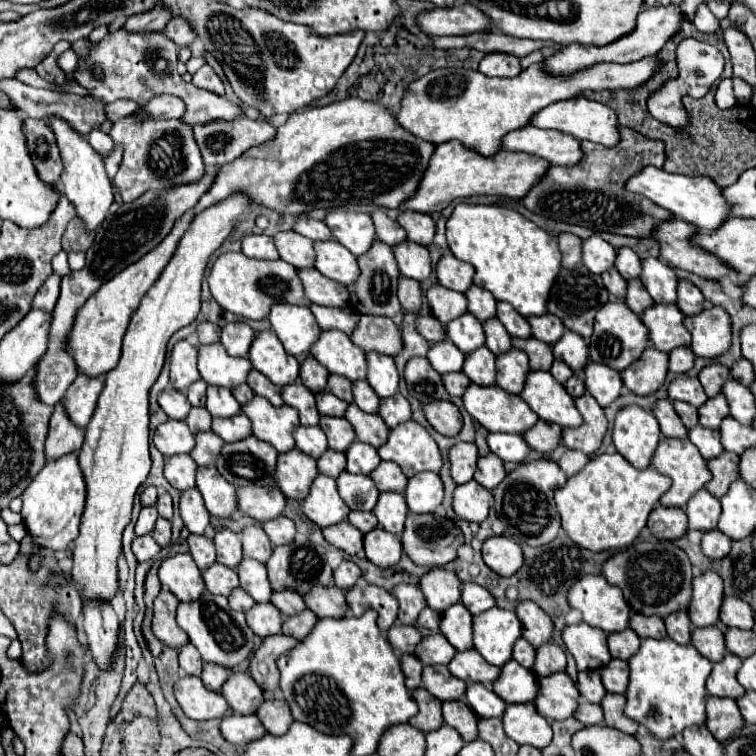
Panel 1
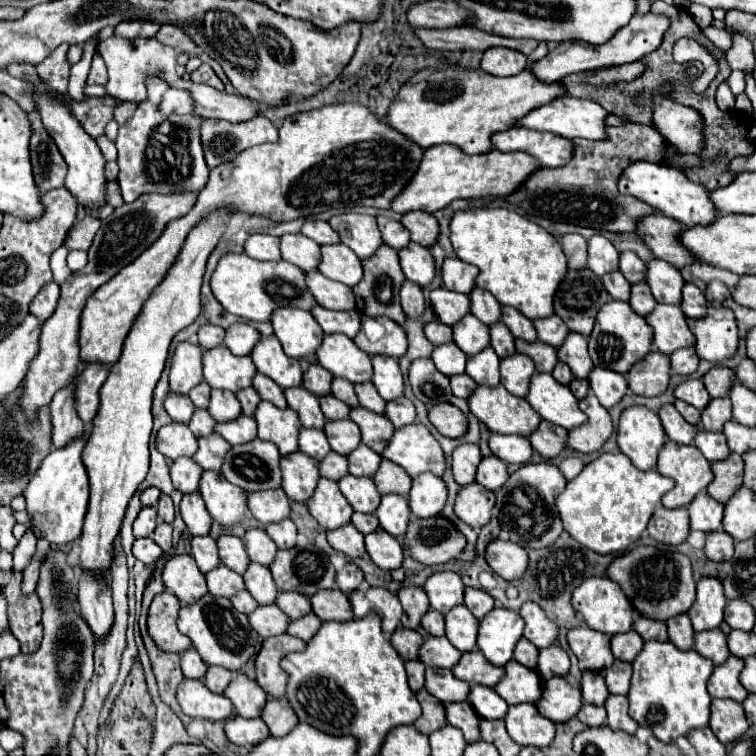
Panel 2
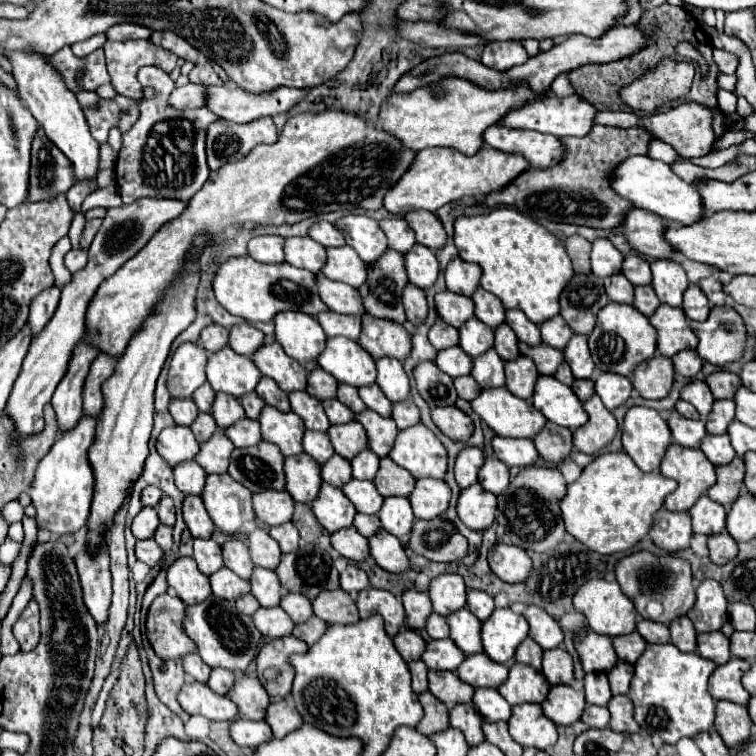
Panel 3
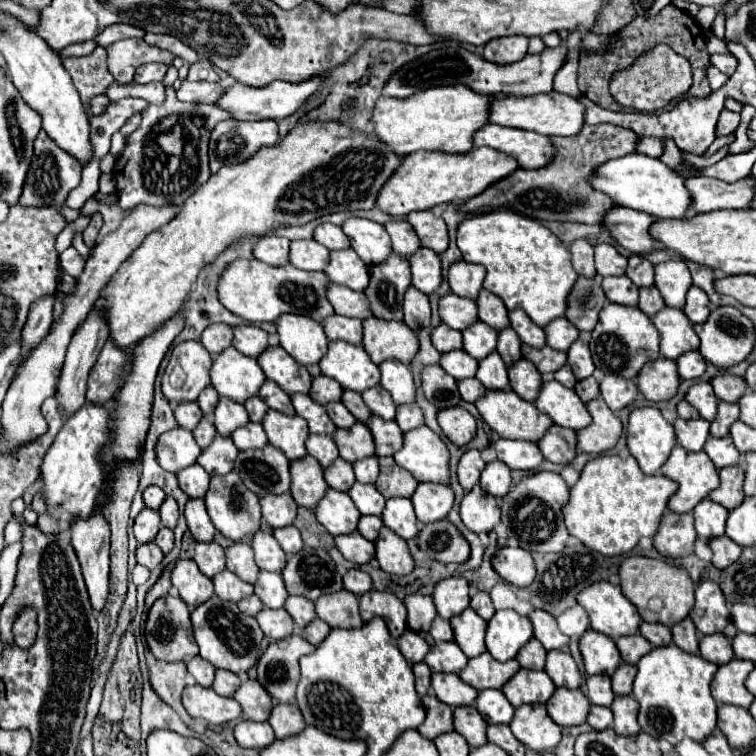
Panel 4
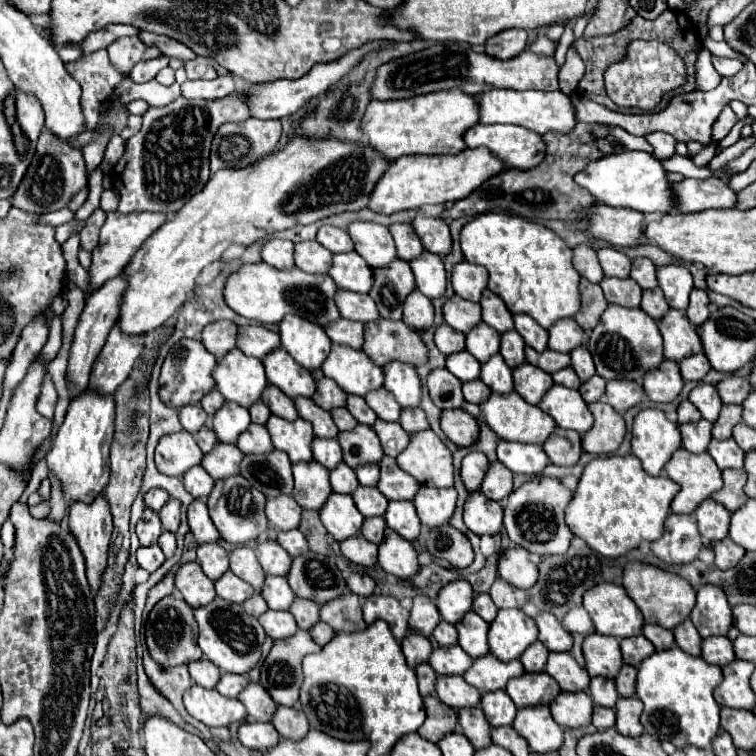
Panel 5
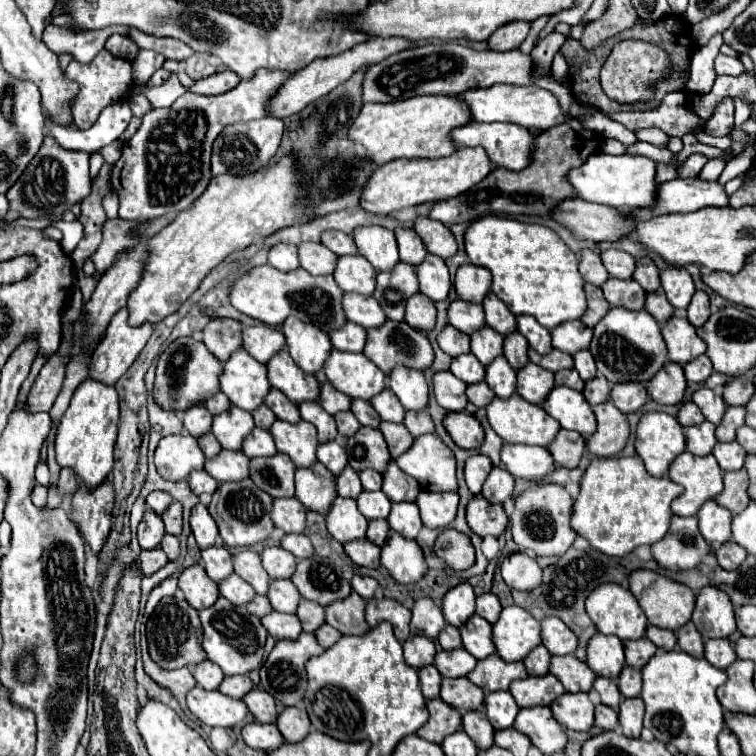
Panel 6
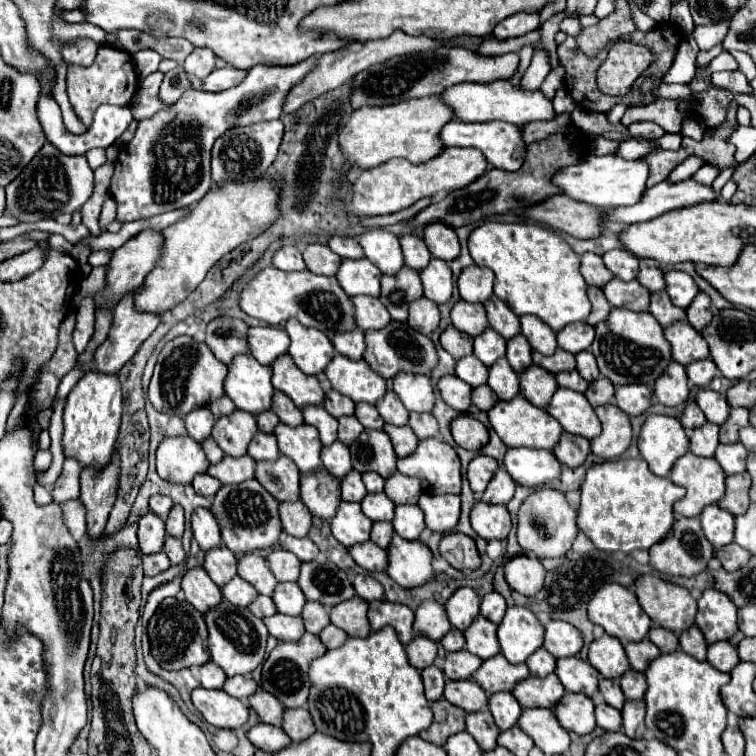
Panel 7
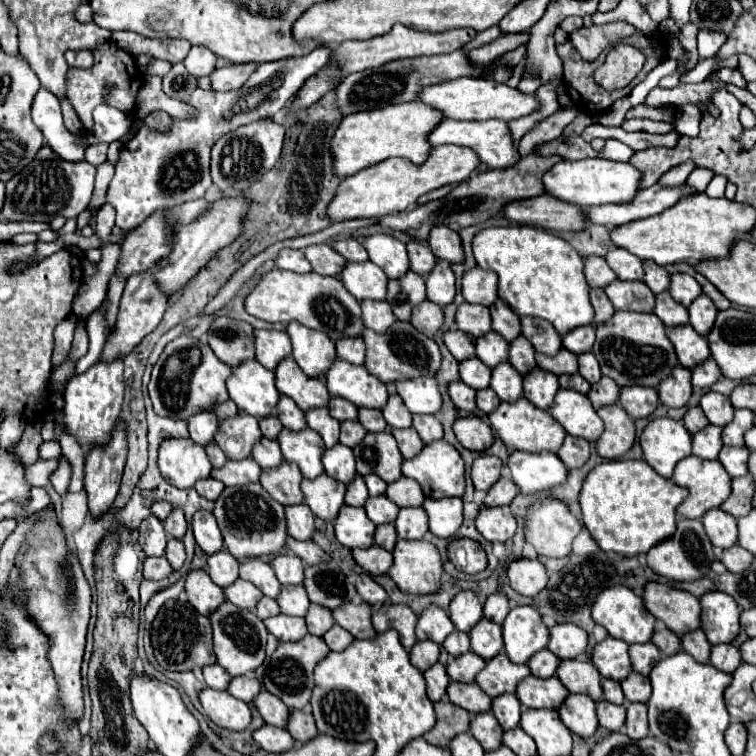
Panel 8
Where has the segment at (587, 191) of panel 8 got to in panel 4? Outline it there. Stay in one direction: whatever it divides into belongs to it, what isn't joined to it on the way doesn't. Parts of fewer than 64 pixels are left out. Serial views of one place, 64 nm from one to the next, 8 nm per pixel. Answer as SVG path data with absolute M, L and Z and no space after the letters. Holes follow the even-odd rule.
M640 152L614 158L598 166L598 170L590 174L588 182L590 186L594 186L594 190L608 194L616 206L634 208L656 218L684 218L690 208L690 194L684 186L684 178L680 178L674 170L670 170L660 160Z

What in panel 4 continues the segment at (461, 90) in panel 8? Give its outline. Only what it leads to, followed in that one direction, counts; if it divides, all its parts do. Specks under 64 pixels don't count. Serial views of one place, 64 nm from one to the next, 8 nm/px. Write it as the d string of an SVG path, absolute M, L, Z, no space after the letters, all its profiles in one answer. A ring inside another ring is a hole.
M550 92L550 94L534 94L534 96L504 96L494 94L490 96L490 108L488 108L488 122L500 124L500 126L512 126L512 128L524 128L546 136L572 136L578 134L584 124L584 106L566 94Z

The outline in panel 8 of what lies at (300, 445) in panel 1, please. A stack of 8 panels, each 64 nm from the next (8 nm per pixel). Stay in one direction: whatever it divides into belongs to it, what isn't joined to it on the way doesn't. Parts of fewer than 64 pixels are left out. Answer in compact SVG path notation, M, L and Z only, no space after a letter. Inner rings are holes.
M338 444L330 450L326 450L322 462L324 462L326 474L342 484L348 484L350 480L356 478L356 458L348 446Z

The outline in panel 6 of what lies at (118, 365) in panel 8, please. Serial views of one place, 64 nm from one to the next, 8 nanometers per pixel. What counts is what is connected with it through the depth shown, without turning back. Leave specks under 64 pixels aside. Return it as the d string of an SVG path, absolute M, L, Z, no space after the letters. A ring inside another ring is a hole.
M86 378L76 390L70 400L70 406L66 414L62 416L58 436L56 436L56 460L60 466L70 466L76 470L76 476L84 480L86 486L98 486L112 470L114 464L114 442L118 434L118 418L120 418L120 406L118 406L118 392L114 386L106 386L104 382L94 382L94 378Z

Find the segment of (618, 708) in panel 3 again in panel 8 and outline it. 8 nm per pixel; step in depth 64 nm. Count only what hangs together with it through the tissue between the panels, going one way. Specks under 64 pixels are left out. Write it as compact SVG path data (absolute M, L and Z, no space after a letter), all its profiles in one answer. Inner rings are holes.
M626 704L626 734L634 740L648 736L646 704Z

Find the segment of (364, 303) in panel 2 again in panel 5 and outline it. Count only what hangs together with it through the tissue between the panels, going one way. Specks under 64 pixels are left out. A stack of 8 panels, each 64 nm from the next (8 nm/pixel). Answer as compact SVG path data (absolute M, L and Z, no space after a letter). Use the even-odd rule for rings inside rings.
M396 258L390 266L374 270L374 286L370 296L374 298L382 318L402 320L402 302L414 288L410 264Z

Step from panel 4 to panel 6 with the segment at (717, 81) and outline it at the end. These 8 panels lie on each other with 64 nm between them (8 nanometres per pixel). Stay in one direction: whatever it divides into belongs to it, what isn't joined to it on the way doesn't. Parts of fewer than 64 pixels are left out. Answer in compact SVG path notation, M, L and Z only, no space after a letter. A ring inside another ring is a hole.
M714 36L706 46L696 48L692 62L690 62L690 70L692 76L686 82L688 92L692 94L706 94L712 90L716 72L714 72L714 58L720 54L720 46L722 46L722 36Z

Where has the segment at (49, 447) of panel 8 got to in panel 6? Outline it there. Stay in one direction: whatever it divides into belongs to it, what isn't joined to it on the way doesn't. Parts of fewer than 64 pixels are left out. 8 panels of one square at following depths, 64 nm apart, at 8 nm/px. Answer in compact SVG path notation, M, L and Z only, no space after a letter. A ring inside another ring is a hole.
M40 460L36 464L36 482L42 484L42 486L48 486L50 484L50 470L48 470L46 460Z

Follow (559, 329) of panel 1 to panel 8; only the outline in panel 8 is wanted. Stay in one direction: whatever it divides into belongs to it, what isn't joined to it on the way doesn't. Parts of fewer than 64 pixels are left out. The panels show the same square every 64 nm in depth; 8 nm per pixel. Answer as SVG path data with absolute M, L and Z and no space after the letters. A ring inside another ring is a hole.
M580 326L566 336L562 336L562 344L566 350L574 354L586 354L594 346L594 326Z

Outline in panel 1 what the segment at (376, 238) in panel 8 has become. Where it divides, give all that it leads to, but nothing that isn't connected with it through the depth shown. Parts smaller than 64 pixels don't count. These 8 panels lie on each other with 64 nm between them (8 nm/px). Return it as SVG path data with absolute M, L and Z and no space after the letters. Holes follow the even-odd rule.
M332 210L326 216L326 226L332 230L332 236L346 246L354 256L366 254L376 240L374 222L370 214L348 212L348 210Z

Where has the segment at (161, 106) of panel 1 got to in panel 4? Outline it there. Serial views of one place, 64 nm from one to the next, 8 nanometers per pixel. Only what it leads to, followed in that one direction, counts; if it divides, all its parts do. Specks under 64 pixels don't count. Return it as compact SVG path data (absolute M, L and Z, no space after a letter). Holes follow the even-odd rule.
M184 80L182 86L178 88L176 96L182 98L184 102L214 104L224 92L226 92L226 88L220 82L190 82L190 80Z

